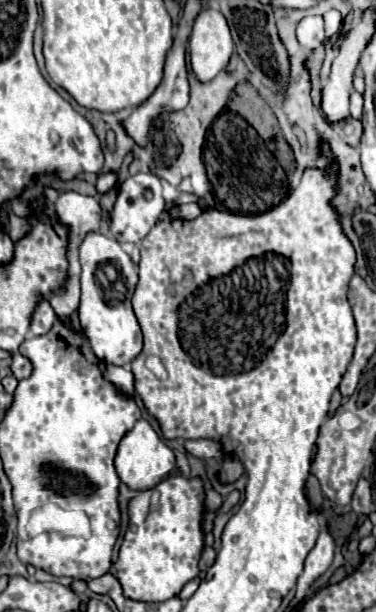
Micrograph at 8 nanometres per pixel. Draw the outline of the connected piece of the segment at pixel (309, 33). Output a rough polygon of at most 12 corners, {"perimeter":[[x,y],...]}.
{"perimeter":[[304,17],[296,27],[300,45],[308,51],[324,41],[322,17]]}

